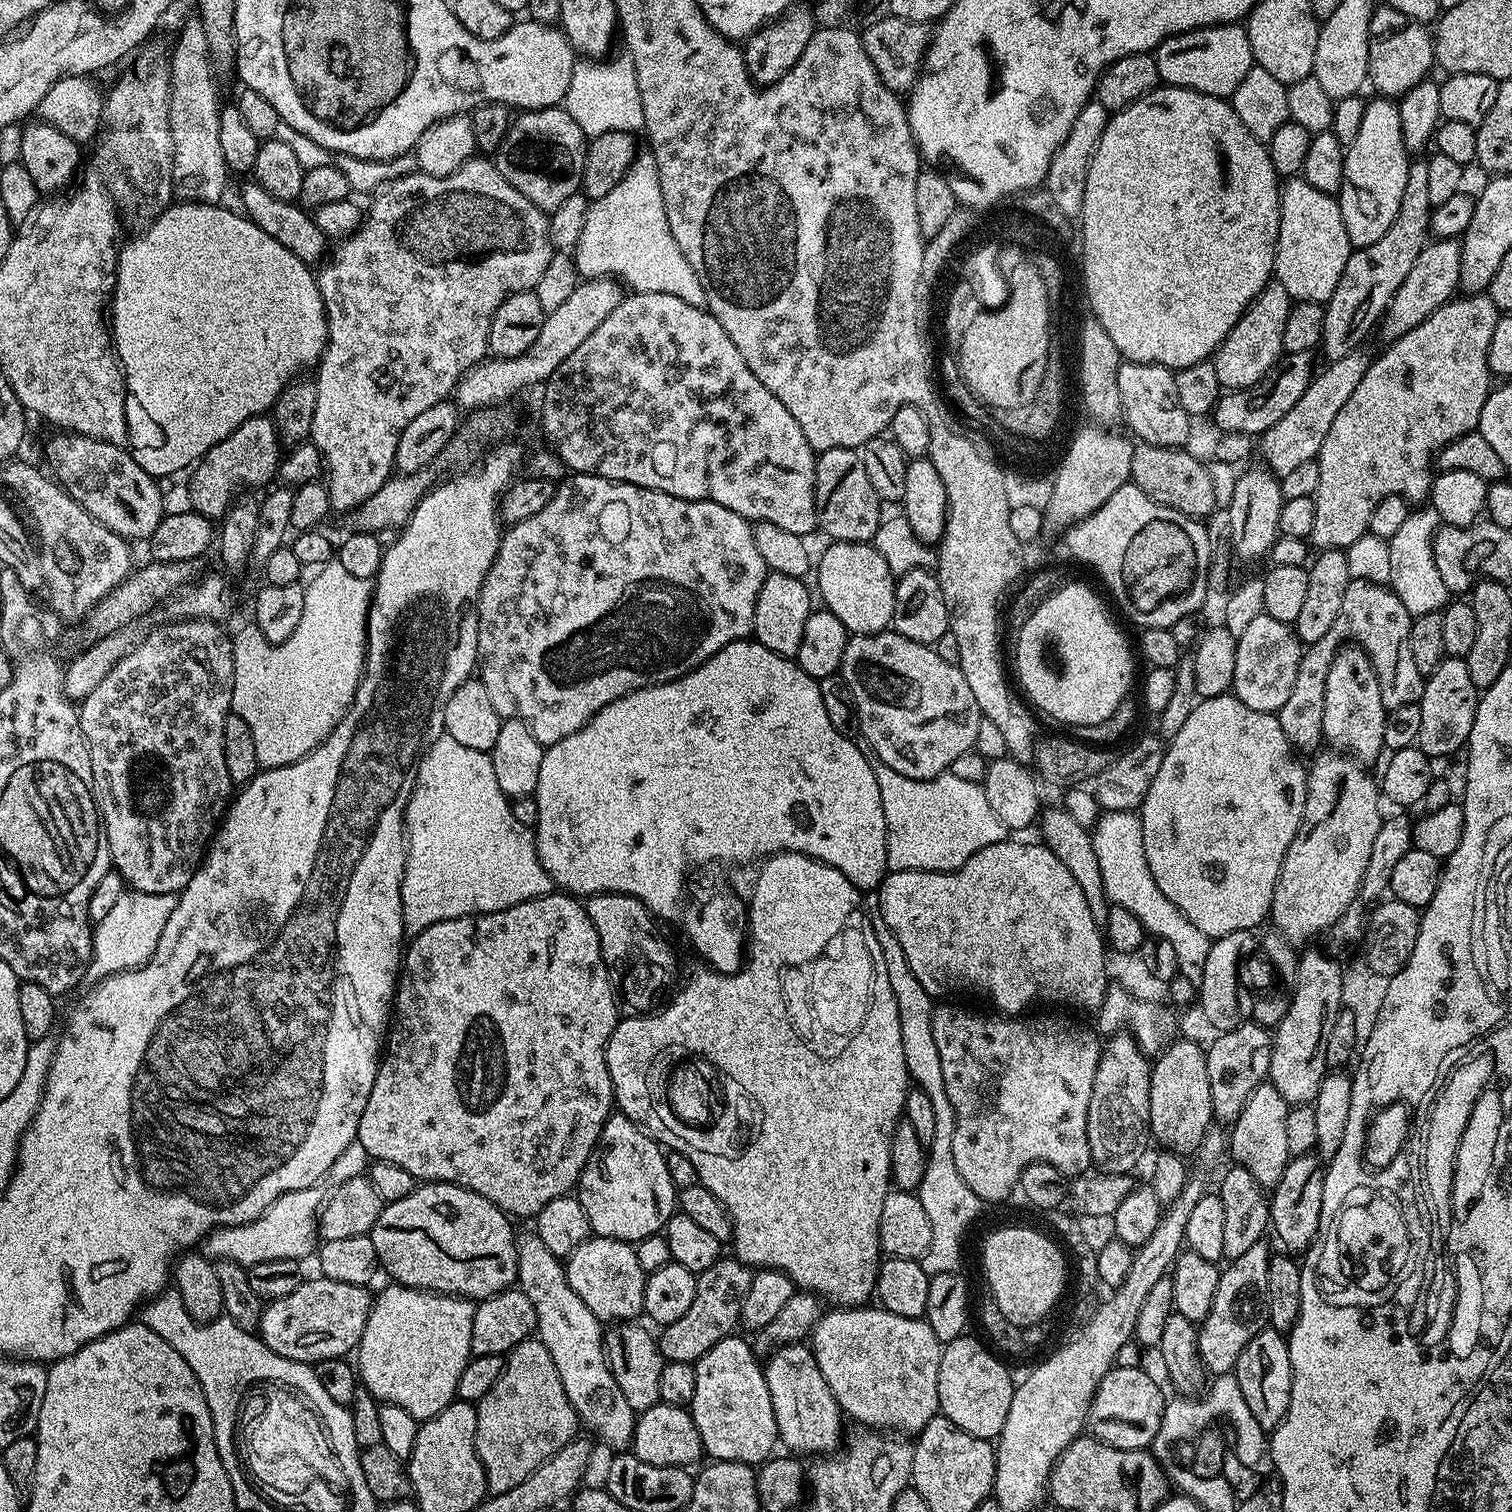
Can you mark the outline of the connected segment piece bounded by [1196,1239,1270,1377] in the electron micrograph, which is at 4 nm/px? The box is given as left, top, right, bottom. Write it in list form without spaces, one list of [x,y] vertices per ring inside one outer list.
[[[1267,1239],[1254,1242],[1246,1254],[1238,1254],[1238,1258],[1228,1260],[1223,1265],[1218,1278],[1218,1290],[1214,1290],[1210,1314],[1199,1321],[1196,1341],[1200,1360],[1204,1364],[1205,1373],[1213,1377],[1229,1375],[1235,1369],[1238,1354],[1246,1350],[1246,1342],[1250,1342],[1250,1338],[1254,1338],[1254,1334],[1266,1326],[1266,1266],[1270,1255],[1268,1243]]]

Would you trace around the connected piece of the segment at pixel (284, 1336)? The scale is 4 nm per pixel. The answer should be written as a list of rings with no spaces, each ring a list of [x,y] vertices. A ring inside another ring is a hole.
[[[321,1274],[316,1278],[305,1279],[298,1290],[286,1294],[286,1298],[267,1301],[258,1329],[259,1339],[270,1346],[274,1354],[313,1366],[321,1360],[347,1357],[359,1345],[366,1318],[372,1313],[374,1299],[365,1285],[332,1281]]]

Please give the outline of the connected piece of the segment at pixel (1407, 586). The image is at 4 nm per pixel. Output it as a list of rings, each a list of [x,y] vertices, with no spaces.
[[[1420,506],[1409,511],[1406,523],[1395,532],[1394,538],[1387,541],[1390,546],[1390,576],[1387,583],[1392,592],[1402,598],[1402,606],[1406,606],[1411,616],[1441,611],[1450,600],[1446,582],[1442,582],[1442,574],[1434,563],[1432,549],[1432,537],[1441,524],[1438,510],[1430,506]]]

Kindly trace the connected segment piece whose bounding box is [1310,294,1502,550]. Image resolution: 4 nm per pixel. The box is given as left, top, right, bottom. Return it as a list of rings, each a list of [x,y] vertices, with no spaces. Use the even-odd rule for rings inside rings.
[[[1486,294],[1461,295],[1434,310],[1430,318],[1402,334],[1402,338],[1391,341],[1385,347],[1388,349],[1369,363],[1362,382],[1358,382],[1354,394],[1346,398],[1346,406],[1338,410],[1330,425],[1330,434],[1326,434],[1326,442],[1322,442],[1322,450],[1316,457],[1316,513],[1310,537],[1313,549],[1346,550],[1358,542],[1358,538],[1368,532],[1370,514],[1374,514],[1374,506],[1378,506],[1382,498],[1400,496],[1412,506],[1429,499],[1436,453],[1480,427],[1482,406],[1494,384],[1494,377],[1488,370],[1490,337],[1501,315]]]

